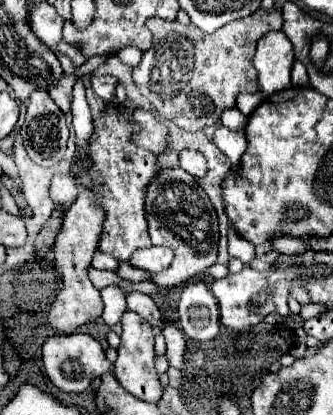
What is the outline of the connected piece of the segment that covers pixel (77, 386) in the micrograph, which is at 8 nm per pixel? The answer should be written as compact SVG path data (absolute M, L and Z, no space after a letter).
M68 334L48 338L42 346L42 362L50 382L62 392L84 392L92 384L92 380L100 378L112 368L98 340L94 340L88 334Z

